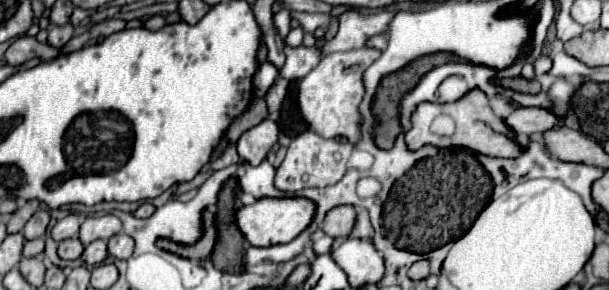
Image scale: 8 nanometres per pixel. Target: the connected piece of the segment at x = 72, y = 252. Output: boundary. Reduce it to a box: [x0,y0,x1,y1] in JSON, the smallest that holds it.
[59,237,85,259]

